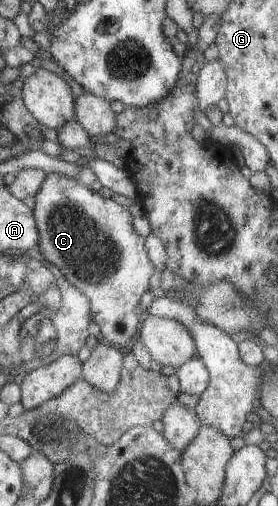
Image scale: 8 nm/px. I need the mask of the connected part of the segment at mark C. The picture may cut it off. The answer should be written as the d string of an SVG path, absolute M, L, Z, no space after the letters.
M48 172L34 195L32 214L38 229L38 251L45 261L57 267L67 283L87 297L91 319L99 326L101 335L117 349L127 349L138 333L142 318L135 314L135 306L147 291L149 278L155 270L148 260L144 238L137 235L131 226L132 216L127 208L111 198L103 198L73 178Z

